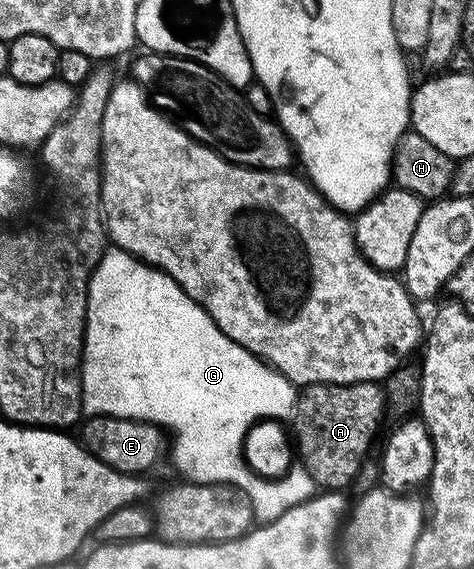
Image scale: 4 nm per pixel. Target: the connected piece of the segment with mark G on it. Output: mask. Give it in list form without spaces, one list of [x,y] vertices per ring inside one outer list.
[[[112,247],[105,252],[88,284],[88,318],[84,320],[82,401],[85,406],[92,405],[93,414],[129,417],[131,421],[159,425],[170,434],[170,457],[172,453],[177,471],[184,476],[181,478],[197,485],[237,485],[252,500],[253,514],[267,523],[309,500],[314,486],[303,467],[295,467],[285,477],[267,481],[246,462],[242,452],[245,437],[257,423],[267,422],[270,419],[267,417],[291,418],[297,396],[297,386],[230,340],[207,311],[178,287],[174,278],[121,249]]]

